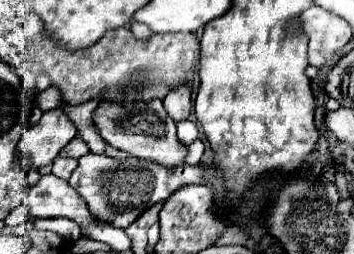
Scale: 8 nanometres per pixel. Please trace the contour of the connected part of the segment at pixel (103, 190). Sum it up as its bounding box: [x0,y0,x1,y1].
[68,155,208,229]

